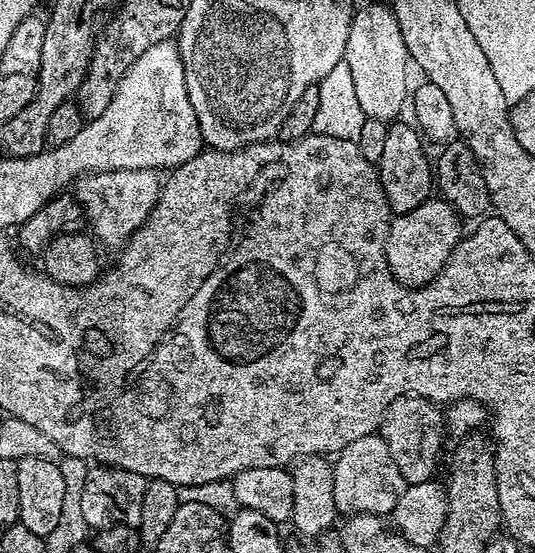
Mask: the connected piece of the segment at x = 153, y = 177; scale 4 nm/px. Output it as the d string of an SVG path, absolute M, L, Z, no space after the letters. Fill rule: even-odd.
M154 170L98 172L85 174L75 183L74 197L84 207L84 217L90 227L91 237L101 247L120 248L150 216L150 212L156 206L156 201L160 198L161 185L161 175Z

